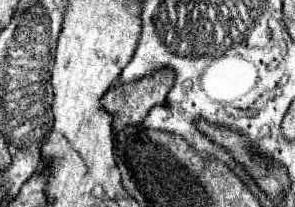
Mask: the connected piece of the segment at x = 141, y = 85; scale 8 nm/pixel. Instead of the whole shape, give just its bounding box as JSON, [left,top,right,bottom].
[102,71,172,131]

